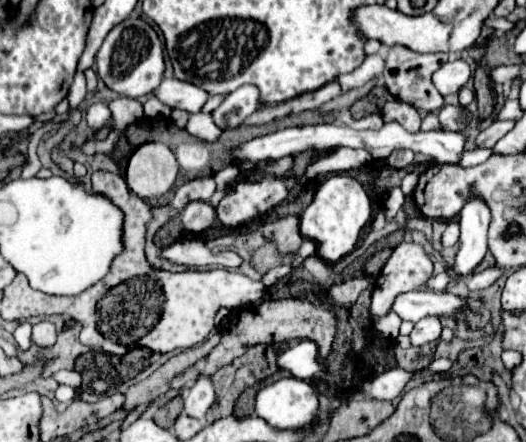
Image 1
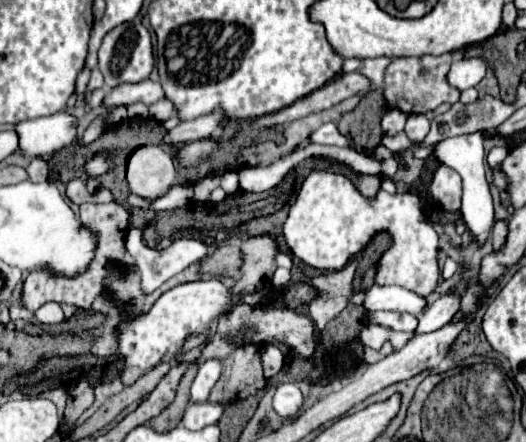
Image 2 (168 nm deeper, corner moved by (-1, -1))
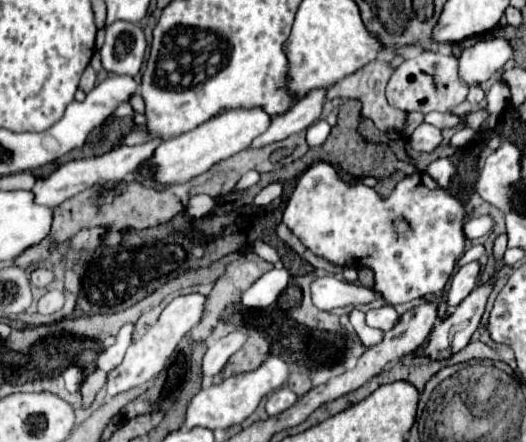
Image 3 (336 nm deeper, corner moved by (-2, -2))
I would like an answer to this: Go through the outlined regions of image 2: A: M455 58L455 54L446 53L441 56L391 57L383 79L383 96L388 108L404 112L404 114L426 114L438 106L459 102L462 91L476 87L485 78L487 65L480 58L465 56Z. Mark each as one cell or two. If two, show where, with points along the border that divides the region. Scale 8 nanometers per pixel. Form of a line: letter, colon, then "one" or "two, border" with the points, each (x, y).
A: two, border (455, 58), (450, 64), (445, 78), (460, 92)

